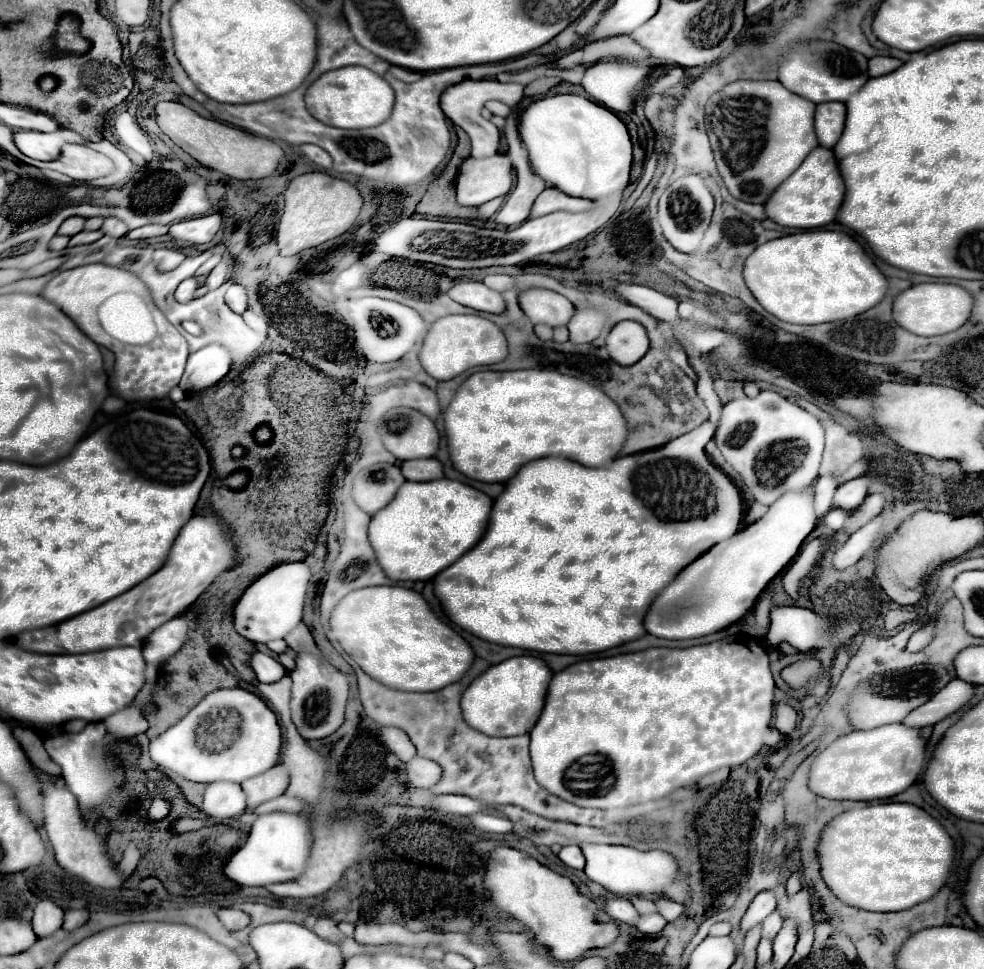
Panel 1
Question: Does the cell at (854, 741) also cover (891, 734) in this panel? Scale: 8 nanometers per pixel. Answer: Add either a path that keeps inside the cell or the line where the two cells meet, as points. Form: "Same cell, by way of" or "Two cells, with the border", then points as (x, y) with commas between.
Same cell, by way of (872, 739)

